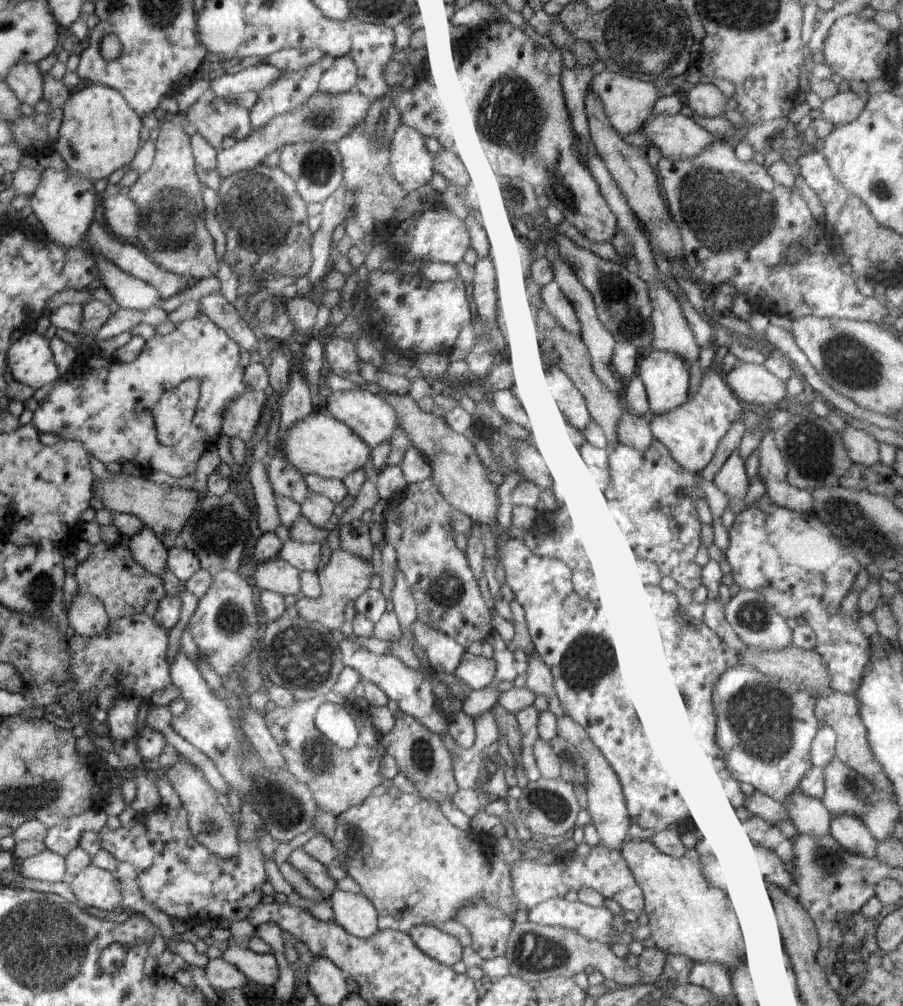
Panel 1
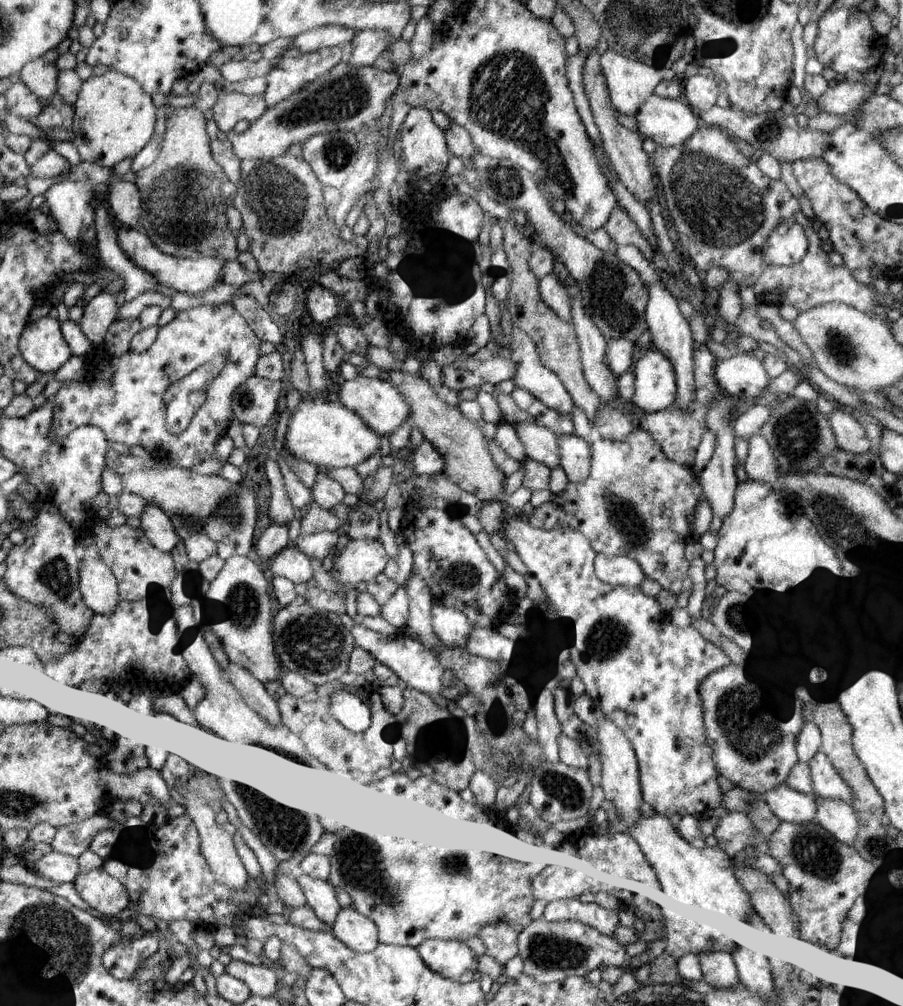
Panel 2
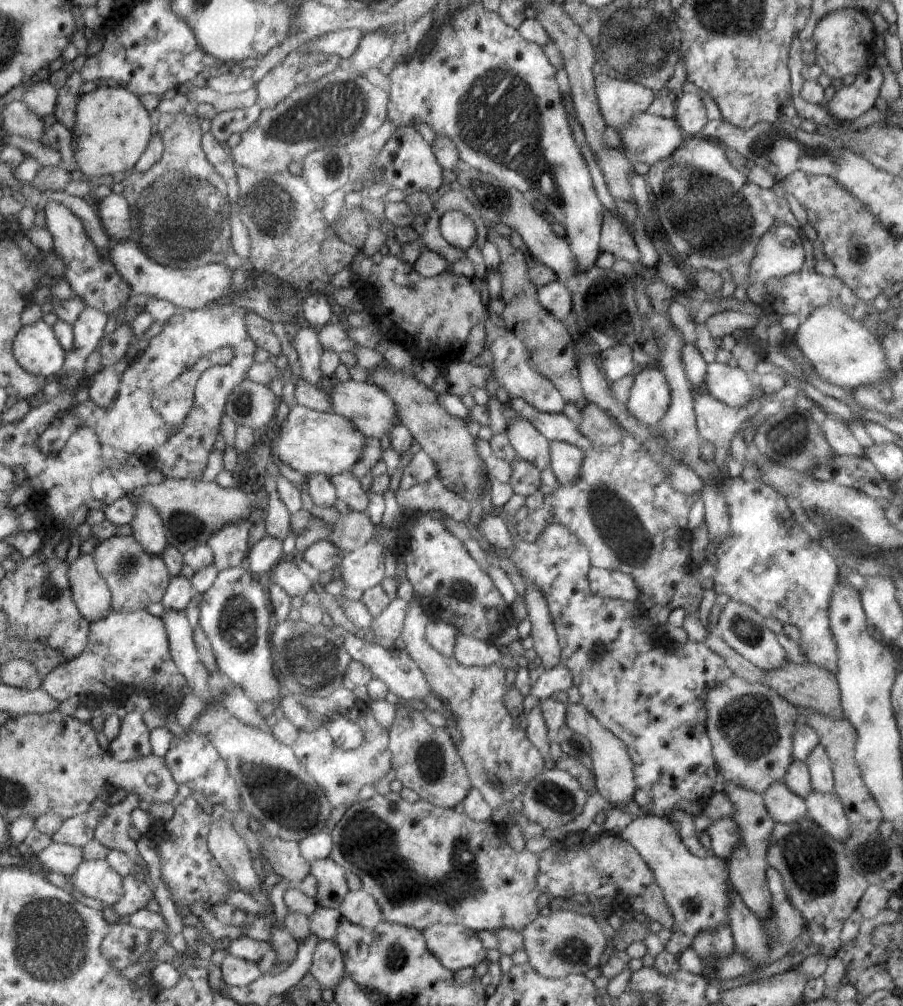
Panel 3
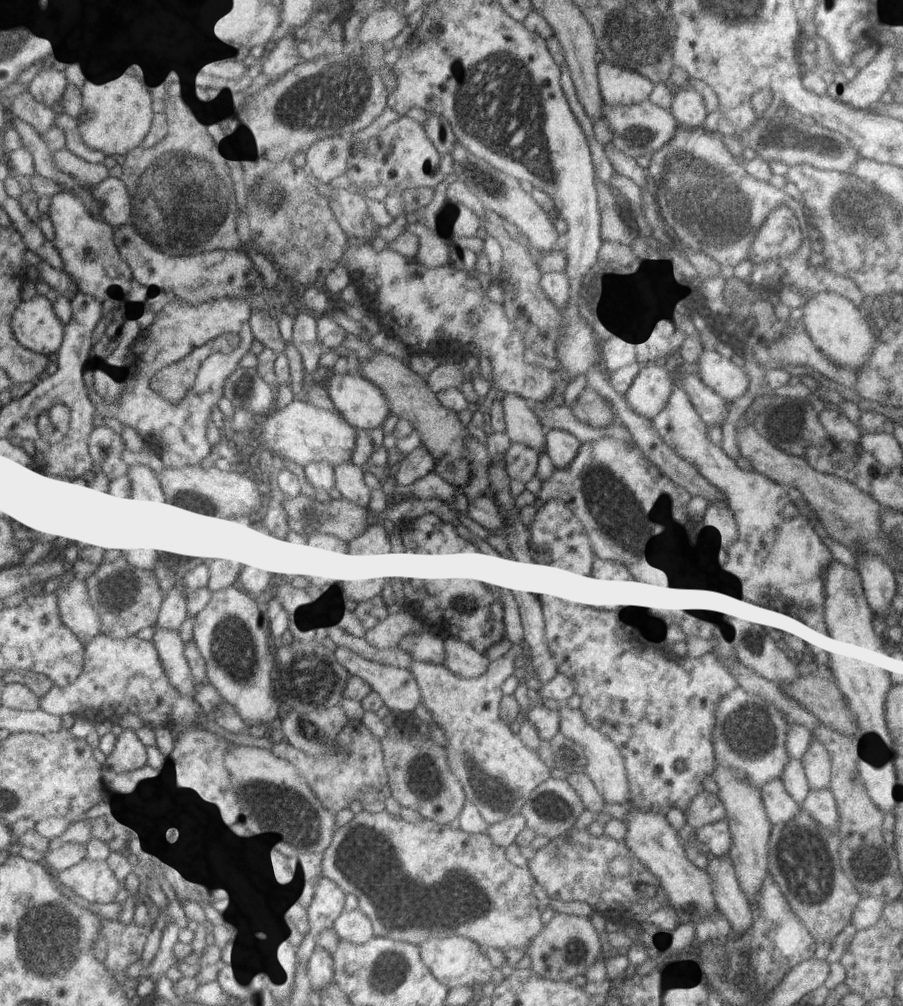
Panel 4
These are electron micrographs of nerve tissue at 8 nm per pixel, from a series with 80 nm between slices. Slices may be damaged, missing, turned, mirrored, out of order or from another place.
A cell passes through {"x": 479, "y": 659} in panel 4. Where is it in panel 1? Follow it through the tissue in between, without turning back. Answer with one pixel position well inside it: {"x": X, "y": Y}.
{"x": 476, "y": 673}

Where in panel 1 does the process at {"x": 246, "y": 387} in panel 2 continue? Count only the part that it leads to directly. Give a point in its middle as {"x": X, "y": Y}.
{"x": 239, "y": 419}

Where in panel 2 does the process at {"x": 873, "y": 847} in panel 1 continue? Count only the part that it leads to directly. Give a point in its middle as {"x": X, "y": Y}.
{"x": 840, "y": 820}

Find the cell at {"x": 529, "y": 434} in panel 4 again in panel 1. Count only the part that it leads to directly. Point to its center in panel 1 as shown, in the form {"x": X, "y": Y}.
{"x": 537, "y": 468}

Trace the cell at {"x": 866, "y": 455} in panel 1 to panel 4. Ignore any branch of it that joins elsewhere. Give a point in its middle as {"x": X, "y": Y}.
{"x": 839, "y": 429}

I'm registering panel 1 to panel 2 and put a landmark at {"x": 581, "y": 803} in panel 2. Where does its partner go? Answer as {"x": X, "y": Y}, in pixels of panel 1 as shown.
{"x": 562, "y": 816}

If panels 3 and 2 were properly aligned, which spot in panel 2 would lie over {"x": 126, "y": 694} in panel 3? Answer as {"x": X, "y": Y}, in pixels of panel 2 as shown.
{"x": 130, "y": 681}

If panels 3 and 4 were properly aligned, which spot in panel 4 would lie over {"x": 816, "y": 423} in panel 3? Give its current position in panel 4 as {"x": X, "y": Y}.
{"x": 818, "y": 416}

